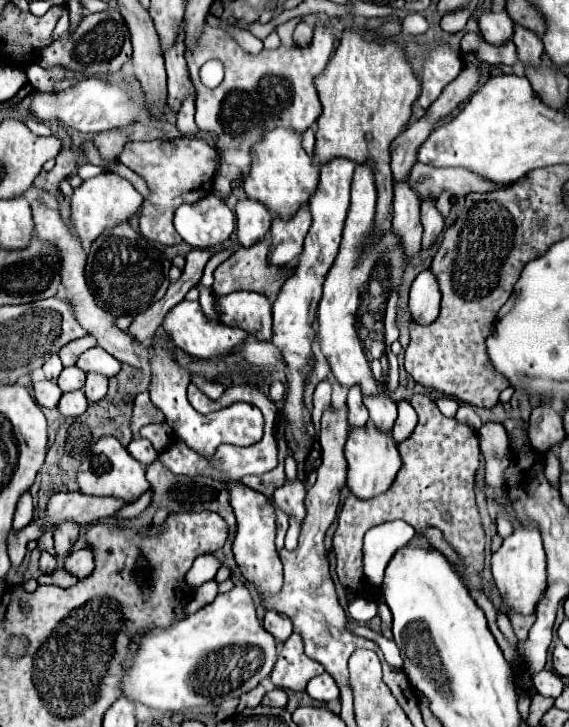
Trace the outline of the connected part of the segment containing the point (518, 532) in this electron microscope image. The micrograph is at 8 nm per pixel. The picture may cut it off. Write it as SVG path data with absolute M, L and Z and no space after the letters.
M517 527L507 539L503 539L503 545L499 551L493 553L491 559L491 569L493 569L493 579L499 589L501 599L507 603L509 609L529 615L535 611L537 601L545 593L547 585L547 573L545 573L545 551L541 543L541 535L535 527Z

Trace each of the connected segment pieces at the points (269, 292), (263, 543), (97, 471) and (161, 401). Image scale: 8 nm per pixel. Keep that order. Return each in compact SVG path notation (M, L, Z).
M263 239L249 249L239 247L227 261L223 261L215 269L215 283L213 283L215 297L223 297L233 291L257 291L267 295L269 301L275 301L279 287L283 285L283 281L291 271L269 267L271 269L269 277L275 281L261 283L263 265L271 265L265 259L267 251L269 251L269 239Z
M223 481L231 489L231 507L237 515L237 537L233 541L235 561L245 581L249 581L261 597L279 593L283 585L283 567L275 549L275 507L263 493L257 493L239 481Z
M103 437L93 445L91 455L79 467L77 483L81 493L85 495L117 497L123 499L125 503L133 503L151 487L149 481L145 479L145 467L137 459L133 459L131 453L115 437Z
M151 349L149 363L151 363L151 385L149 385L151 401L157 409L163 411L167 423L187 443L187 447L195 449L203 457L211 457L221 443L251 445L251 443L261 441L261 437L263 437L263 415L259 413L259 409L255 405L233 403L227 409L201 415L187 401L187 385L191 381L191 375L187 373L187 369L183 369L181 365L175 365L175 361L171 361L171 357L167 357L167 349Z

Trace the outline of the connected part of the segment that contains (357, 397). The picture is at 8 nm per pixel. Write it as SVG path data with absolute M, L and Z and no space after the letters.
M359 385L351 387L349 389L349 395L347 395L347 421L349 421L349 427L351 429L357 429L357 427L365 427L367 425L367 419L369 419L369 413L363 405L363 395L361 395L361 389Z

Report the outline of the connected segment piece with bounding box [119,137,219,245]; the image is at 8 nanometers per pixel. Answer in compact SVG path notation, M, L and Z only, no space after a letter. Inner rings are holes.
M179 137L175 141L135 141L119 155L119 161L141 175L149 187L149 197L143 201L139 227L149 241L163 245L179 245L183 239L173 227L173 213L183 203L195 203L213 191L213 175L219 155L203 139Z

